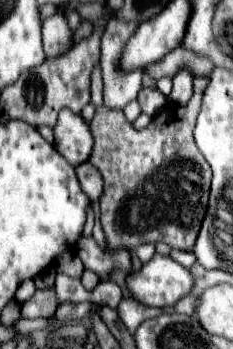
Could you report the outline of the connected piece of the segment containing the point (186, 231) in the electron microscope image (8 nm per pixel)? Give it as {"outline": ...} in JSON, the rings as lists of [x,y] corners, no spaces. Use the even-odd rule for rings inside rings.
{"outline":[[[195,78],[189,104],[165,104],[143,130],[135,130],[121,110],[97,108],[89,124],[93,134],[89,162],[103,178],[101,226],[111,252],[135,250],[141,244],[159,242],[159,236],[175,250],[193,250],[211,184],[211,168],[193,140],[205,86],[207,78]]]}

